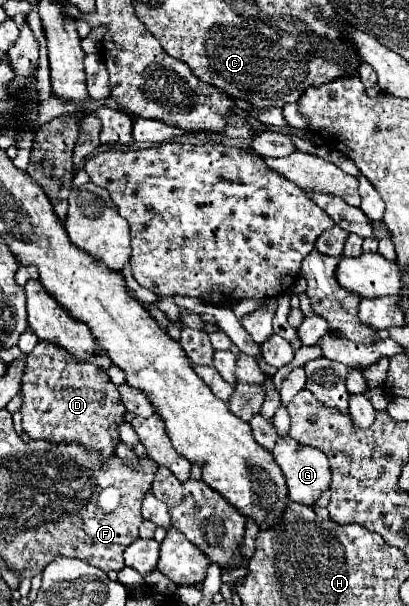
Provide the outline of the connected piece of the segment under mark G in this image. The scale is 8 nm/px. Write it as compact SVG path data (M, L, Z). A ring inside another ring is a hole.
M285 435L275 443L275 447L271 449L271 455L277 461L277 465L281 467L281 473L285 477L285 481L287 481L287 491L289 491L291 501L303 503L303 505L315 505L319 495L325 489L329 489L329 481L331 481L329 461L319 449L309 447L309 445L301 445L293 437Z

